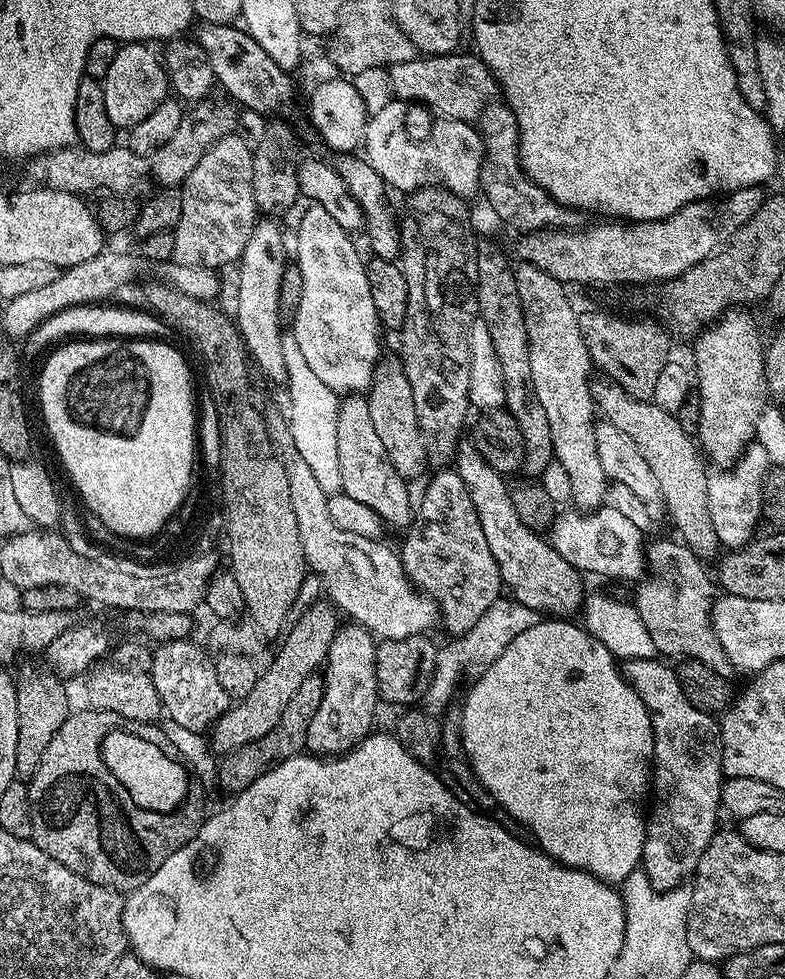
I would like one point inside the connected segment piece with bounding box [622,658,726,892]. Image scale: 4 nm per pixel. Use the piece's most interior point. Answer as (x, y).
(688, 774)

